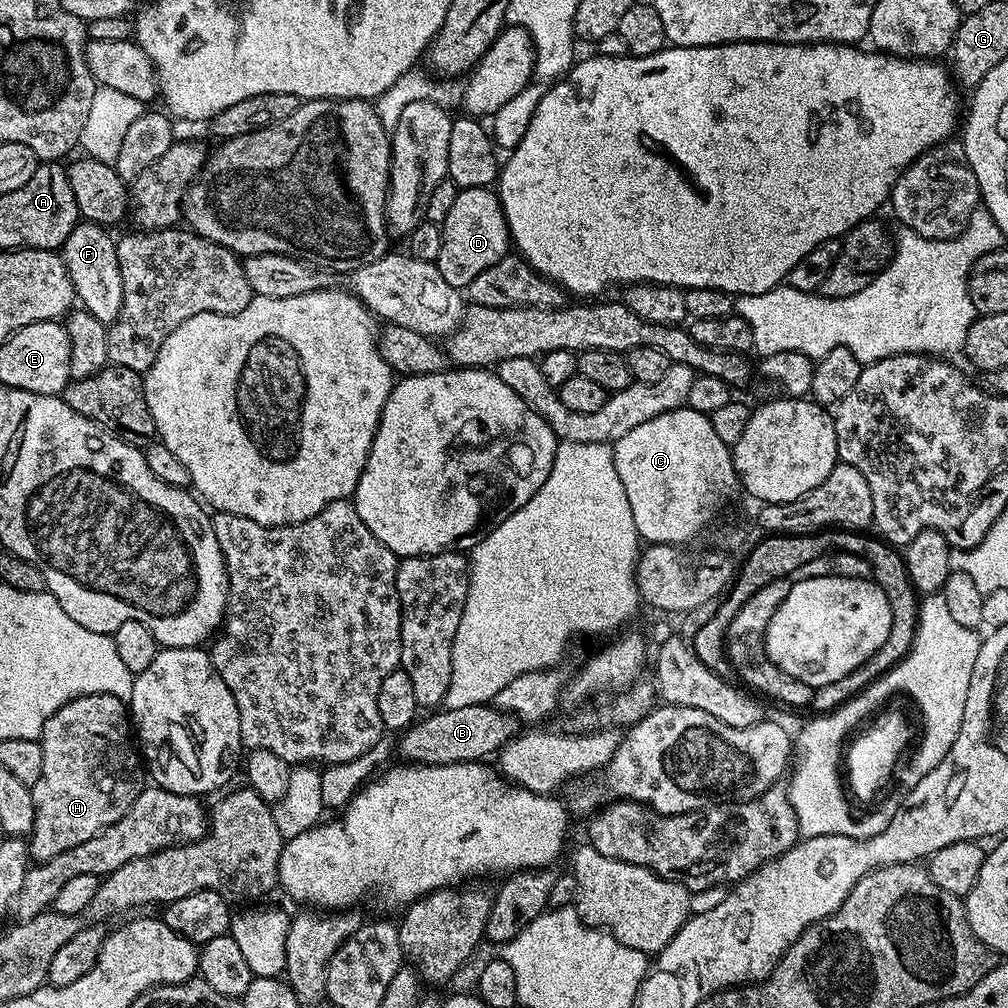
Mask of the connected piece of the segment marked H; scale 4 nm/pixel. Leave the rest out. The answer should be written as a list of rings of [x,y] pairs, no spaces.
[[[110,694],[81,695],[63,704],[44,723],[39,742],[42,746],[42,774],[38,782],[31,785],[34,826],[27,841],[31,859],[36,862],[54,858],[54,854],[62,854],[62,850],[70,850],[78,846],[78,842],[86,842],[86,838],[96,836],[106,826],[118,822],[146,787],[146,772],[134,743],[129,709],[125,701]]]

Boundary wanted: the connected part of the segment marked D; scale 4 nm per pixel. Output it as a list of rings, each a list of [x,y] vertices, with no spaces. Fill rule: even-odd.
[[[492,188],[459,189],[442,225],[442,250],[435,264],[450,286],[464,290],[486,266],[494,266],[510,252],[506,214]]]

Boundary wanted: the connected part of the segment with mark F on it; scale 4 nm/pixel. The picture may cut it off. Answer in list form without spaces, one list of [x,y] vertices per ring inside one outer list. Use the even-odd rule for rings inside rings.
[[[77,223],[70,238],[66,238],[62,255],[83,311],[98,318],[98,322],[111,326],[122,310],[122,274],[118,270],[116,240],[108,232],[111,231],[107,227],[98,224]]]

